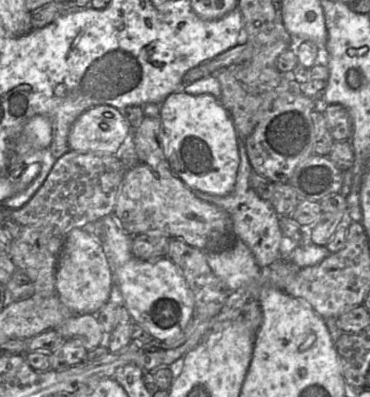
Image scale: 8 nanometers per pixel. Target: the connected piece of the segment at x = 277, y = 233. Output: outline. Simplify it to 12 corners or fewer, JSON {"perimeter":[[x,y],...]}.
{"perimeter":[[240,156],[235,187],[197,198],[227,212],[233,234],[262,269],[282,259],[284,235],[271,202],[249,185]]}

